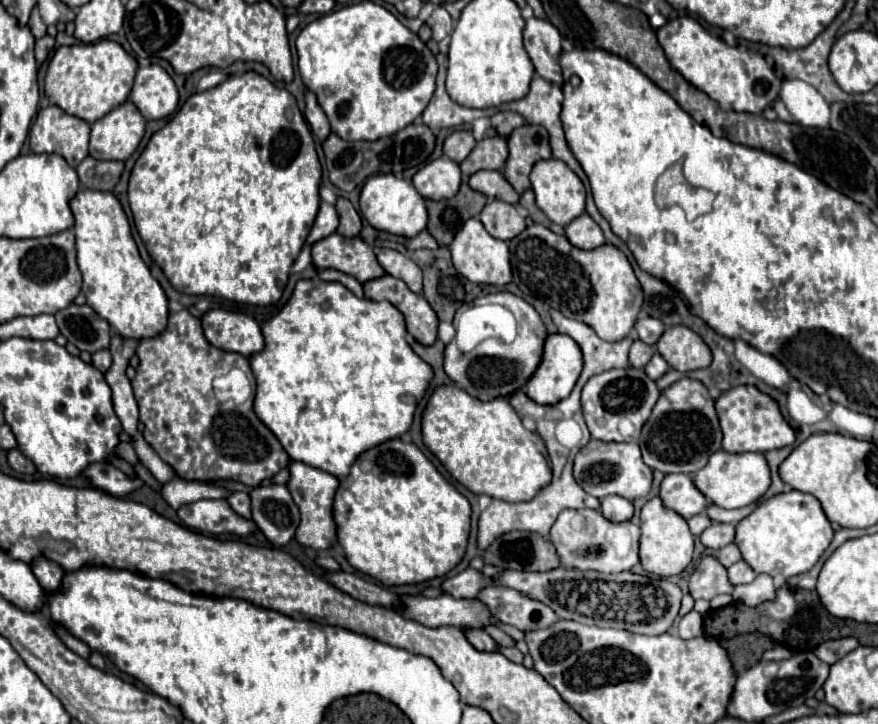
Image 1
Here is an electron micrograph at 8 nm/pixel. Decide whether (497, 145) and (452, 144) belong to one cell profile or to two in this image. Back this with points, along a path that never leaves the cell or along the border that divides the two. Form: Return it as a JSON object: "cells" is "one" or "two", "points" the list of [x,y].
{"cells":"two","points":[[459,164],[462,163],[462,161],[464,161],[466,157],[468,157],[468,155],[471,153],[471,150],[476,146],[477,142]]}

